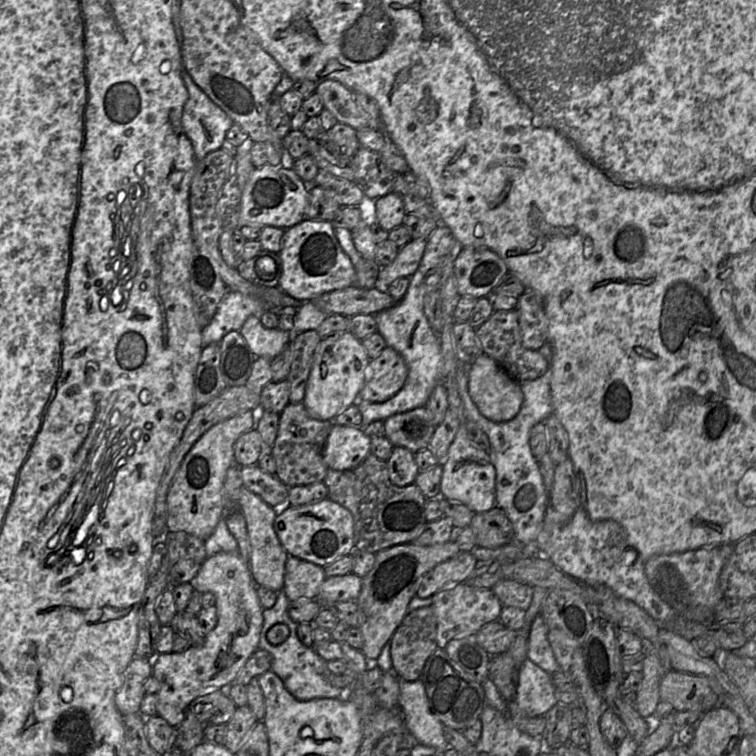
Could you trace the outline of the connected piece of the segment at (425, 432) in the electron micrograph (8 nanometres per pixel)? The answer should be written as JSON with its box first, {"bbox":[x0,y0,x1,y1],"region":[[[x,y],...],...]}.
{"bbox":[384,406,435,453],"region":[[[425,406],[394,414],[384,420],[385,436],[392,444],[394,446],[406,447],[413,453],[429,447],[435,427],[431,420],[431,415]]]}

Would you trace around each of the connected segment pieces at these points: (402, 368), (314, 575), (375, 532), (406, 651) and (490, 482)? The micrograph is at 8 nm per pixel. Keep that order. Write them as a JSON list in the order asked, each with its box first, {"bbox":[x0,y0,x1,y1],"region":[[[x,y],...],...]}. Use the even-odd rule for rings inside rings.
[{"bbox":[359,345,408,402],"region":[[[386,345],[370,360],[367,380],[359,397],[371,402],[384,402],[403,387],[407,376],[408,366],[402,355]]]},{"bbox":[282,556,326,602],"region":[[[289,556],[282,591],[290,602],[298,599],[316,600],[320,586],[326,578],[324,567]]]},{"bbox":[324,454,427,554],"region":[[[374,454],[368,456],[356,467],[346,470],[328,469],[324,483],[328,488],[328,498],[347,508],[354,518],[354,549],[376,554],[391,546],[410,543],[417,538],[427,523],[425,517],[426,496],[415,484],[397,486],[388,475],[388,465]]]},{"bbox":[390,606,438,679],"region":[[[431,606],[409,611],[390,639],[393,670],[400,679],[419,679],[430,655],[438,649],[437,621]]]},{"bbox":[441,421,496,513],"region":[[[461,421],[459,429],[451,443],[446,460],[442,465],[441,498],[461,502],[475,513],[484,512],[496,504],[495,468],[488,452],[478,448],[469,439],[465,427],[466,421]]]}]

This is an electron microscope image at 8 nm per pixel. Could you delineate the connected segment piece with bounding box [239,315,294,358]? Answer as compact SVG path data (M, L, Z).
M252 315L239 330L256 357L274 358L291 342L294 333L279 328L268 329L260 321L260 315Z

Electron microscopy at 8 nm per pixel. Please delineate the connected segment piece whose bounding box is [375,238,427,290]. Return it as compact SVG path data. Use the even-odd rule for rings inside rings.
M411 239L399 252L392 263L381 268L378 286L380 290L387 287L400 277L411 277L419 267L427 239Z

